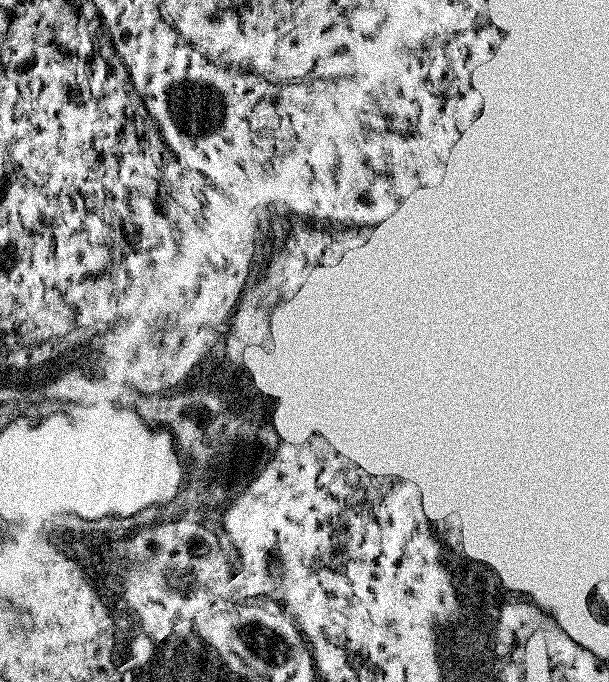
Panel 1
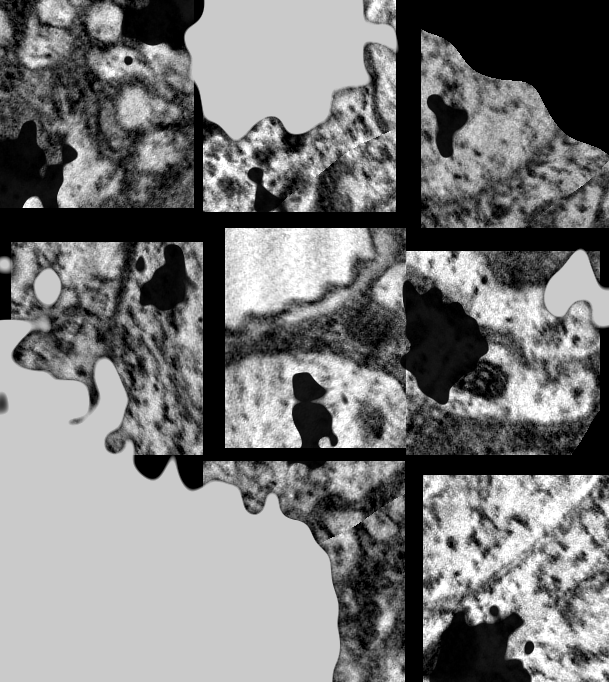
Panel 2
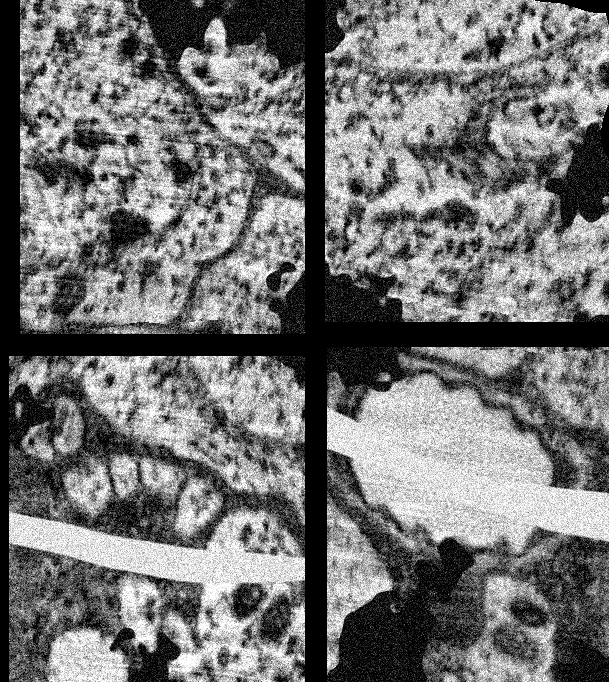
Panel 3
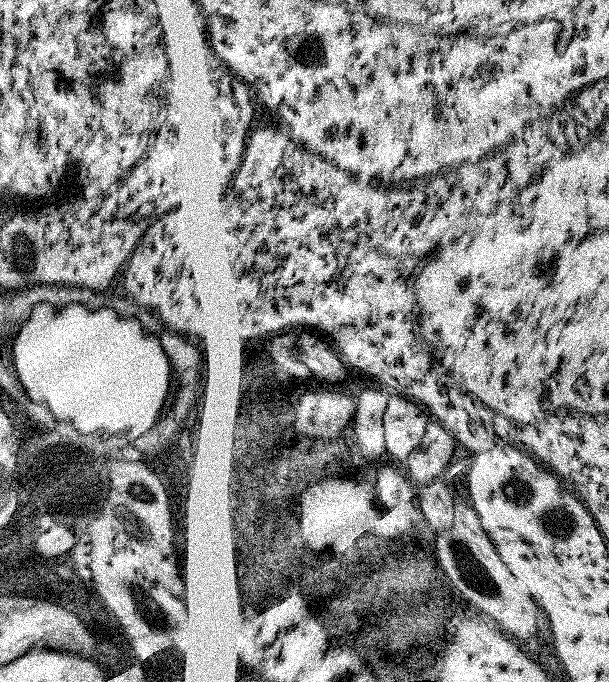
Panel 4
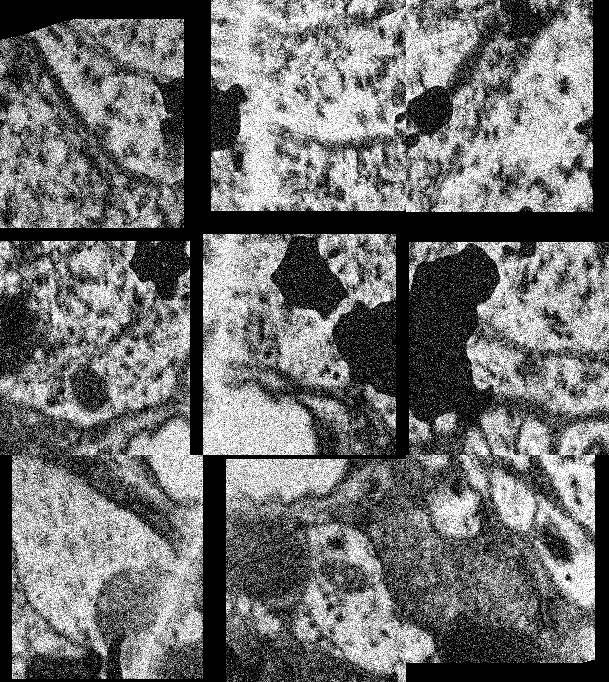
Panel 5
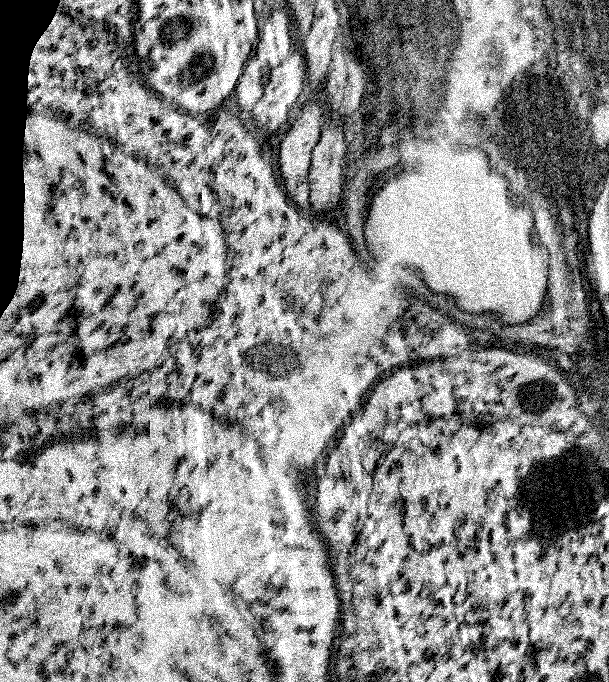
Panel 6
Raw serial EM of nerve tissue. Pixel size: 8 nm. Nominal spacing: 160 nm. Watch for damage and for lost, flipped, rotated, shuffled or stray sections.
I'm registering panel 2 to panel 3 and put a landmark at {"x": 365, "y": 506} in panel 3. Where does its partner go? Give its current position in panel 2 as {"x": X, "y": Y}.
{"x": 257, "y": 307}

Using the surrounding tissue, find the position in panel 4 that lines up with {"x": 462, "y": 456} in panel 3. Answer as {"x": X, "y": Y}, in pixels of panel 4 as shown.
{"x": 78, "y": 373}

